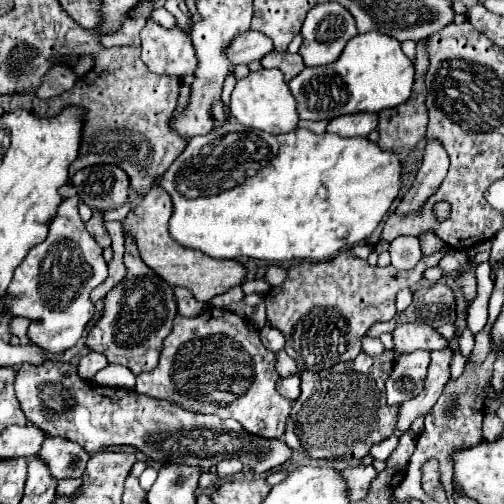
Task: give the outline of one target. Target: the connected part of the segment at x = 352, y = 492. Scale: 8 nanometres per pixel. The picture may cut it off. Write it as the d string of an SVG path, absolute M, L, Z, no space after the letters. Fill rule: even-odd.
M360 465L344 468L342 474L346 478L349 500L350 502L356 502L365 498L372 480L376 478L378 472L372 468L372 465Z

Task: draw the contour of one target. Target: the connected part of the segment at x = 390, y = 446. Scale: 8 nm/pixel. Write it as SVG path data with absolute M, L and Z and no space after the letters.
M390 436L388 440L384 440L384 442L380 442L376 448L372 448L370 454L372 454L376 460L388 460L390 454L396 450L396 446L398 446L398 438L396 438L396 436Z

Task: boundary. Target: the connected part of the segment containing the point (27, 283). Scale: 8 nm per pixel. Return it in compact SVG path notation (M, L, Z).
M78 196L64 198L64 204L60 204L56 212L56 220L52 220L52 228L48 232L48 238L32 248L28 256L24 258L24 264L16 268L12 284L8 286L6 296L10 298L6 312L14 316L24 316L30 318L32 324L28 328L28 336L34 344L42 344L42 348L48 348L52 354L62 354L64 350L72 348L84 334L86 324L92 320L96 308L90 300L90 292L100 286L108 276L108 266L106 260L102 258L102 248L92 240L92 236L86 232L84 222L80 220L78 214Z

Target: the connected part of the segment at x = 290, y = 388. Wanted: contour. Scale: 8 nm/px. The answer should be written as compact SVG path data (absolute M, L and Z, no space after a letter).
M288 376L288 378L280 378L278 382L278 392L288 398L290 402L294 402L300 396L300 376Z

